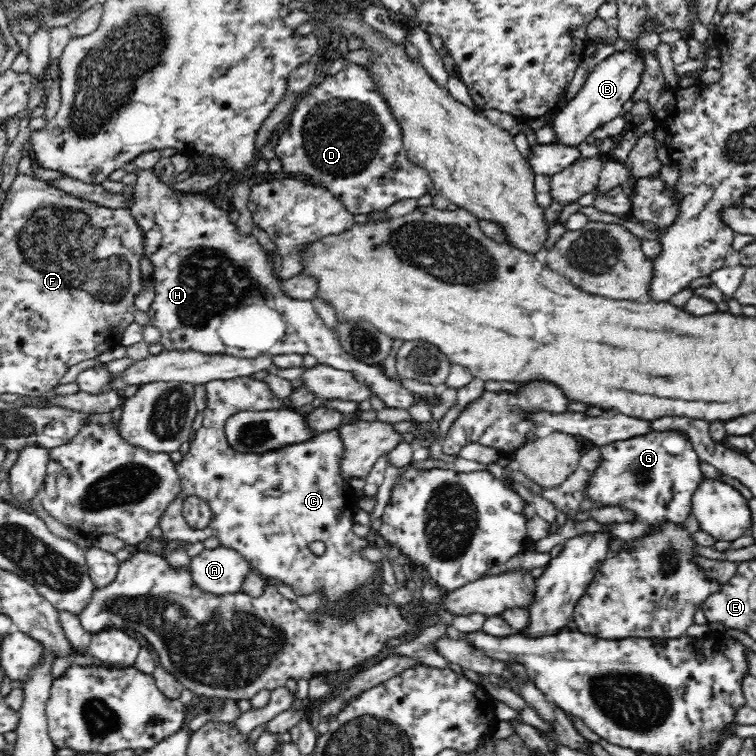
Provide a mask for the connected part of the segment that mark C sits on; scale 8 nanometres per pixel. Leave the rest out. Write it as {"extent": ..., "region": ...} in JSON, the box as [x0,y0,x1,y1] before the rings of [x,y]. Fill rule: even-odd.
{"extent":[158,377,377,605],"region":[[[251,377],[214,380],[206,386],[206,407],[202,410],[202,427],[195,432],[195,437],[183,459],[176,463],[182,485],[182,494],[200,496],[209,502],[213,510],[212,522],[204,529],[193,529],[181,516],[181,498],[173,500],[162,515],[158,527],[162,536],[172,542],[202,542],[206,538],[218,538],[222,547],[238,551],[246,563],[270,581],[289,583],[297,596],[310,594],[317,589],[323,590],[323,604],[332,605],[333,600],[340,600],[356,594],[355,591],[377,576],[377,563],[372,563],[361,556],[360,548],[373,543],[372,538],[360,538],[352,532],[352,516],[361,508],[361,499],[350,489],[348,482],[342,479],[338,471],[338,458],[342,454],[342,441],[338,431],[333,430],[308,440],[291,444],[278,450],[269,450],[260,454],[241,453],[234,450],[224,436],[224,420],[230,412],[237,409],[278,409],[285,408],[286,402],[277,397],[266,382]],[[324,542],[325,552],[316,555],[310,544]]]}

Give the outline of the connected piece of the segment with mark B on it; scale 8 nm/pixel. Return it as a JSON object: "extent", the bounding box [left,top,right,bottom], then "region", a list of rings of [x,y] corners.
{"extent":[551,50,642,148],"region":[[[632,50],[618,51],[610,58],[596,65],[594,72],[588,75],[576,95],[554,116],[551,122],[553,146],[558,148],[577,148],[588,136],[604,124],[623,115],[623,105],[631,99],[642,74],[642,61]]]}

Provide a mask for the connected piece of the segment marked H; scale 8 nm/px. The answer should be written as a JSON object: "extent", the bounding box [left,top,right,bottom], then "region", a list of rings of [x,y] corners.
{"extent":[129,167,414,410],"region":[[[154,167],[139,169],[136,174],[138,182],[135,185],[135,203],[129,209],[148,234],[146,256],[154,266],[151,278],[156,289],[148,313],[151,325],[160,329],[164,350],[180,353],[194,351],[200,355],[230,355],[241,359],[276,354],[311,355],[320,364],[349,372],[356,383],[367,386],[368,391],[383,400],[386,407],[397,410],[410,408],[410,404],[414,402],[412,393],[389,379],[382,367],[364,364],[346,352],[311,301],[292,300],[280,293],[280,278],[273,276],[268,255],[253,236],[243,236],[237,232],[235,224],[228,221],[229,211],[216,207],[205,193],[191,197],[177,196],[168,185],[160,181],[160,174],[156,173]]]}

